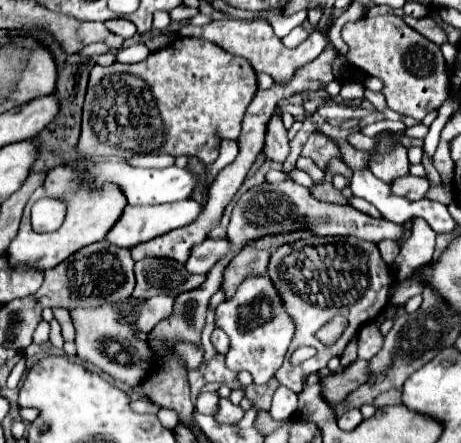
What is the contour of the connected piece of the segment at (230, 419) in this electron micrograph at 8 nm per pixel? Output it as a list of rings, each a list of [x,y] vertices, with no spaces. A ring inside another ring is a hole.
[[[220,398],[218,410],[214,414],[214,418],[218,422],[222,422],[222,424],[236,424],[242,416],[244,416],[244,410],[240,406],[234,406],[228,398]]]

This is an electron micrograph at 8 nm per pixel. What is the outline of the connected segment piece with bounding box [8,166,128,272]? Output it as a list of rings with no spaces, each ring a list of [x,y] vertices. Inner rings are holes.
[[[56,166],[56,168],[52,168],[46,174],[44,184],[30,196],[30,200],[28,200],[28,204],[24,208],[20,230],[18,230],[16,238],[12,240],[12,244],[8,248],[10,268],[14,268],[14,270],[34,268],[34,270],[40,270],[40,272],[46,272],[46,270],[54,268],[56,264],[64,262],[68,256],[72,256],[80,248],[104,240],[106,232],[120,218],[120,214],[122,214],[122,210],[124,210],[126,204],[128,202],[126,202],[124,194],[114,184],[106,184],[100,192],[94,192],[90,188],[90,184],[82,182],[72,168],[68,166]],[[44,196],[58,198],[58,200],[62,200],[66,204],[66,218],[64,218],[62,226],[56,232],[50,232],[50,234],[38,234],[30,226],[30,208],[32,208],[32,204],[36,200],[40,200]]]

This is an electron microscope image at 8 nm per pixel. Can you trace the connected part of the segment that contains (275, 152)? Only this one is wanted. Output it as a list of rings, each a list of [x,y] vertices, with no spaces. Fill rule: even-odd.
[[[272,116],[272,120],[268,122],[268,132],[266,132],[266,144],[264,144],[264,156],[276,160],[276,162],[284,162],[290,154],[290,142],[286,136],[286,128],[280,120],[280,116]]]

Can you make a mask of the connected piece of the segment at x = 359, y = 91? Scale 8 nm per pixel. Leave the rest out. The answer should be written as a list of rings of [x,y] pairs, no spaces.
[[[346,82],[346,84],[342,84],[340,98],[348,100],[348,102],[356,100],[356,98],[364,98],[364,86],[358,82]]]

